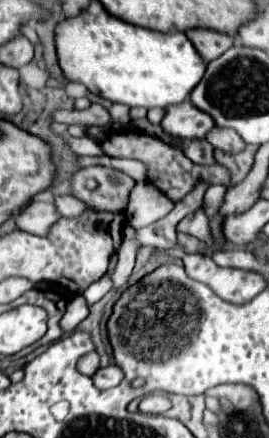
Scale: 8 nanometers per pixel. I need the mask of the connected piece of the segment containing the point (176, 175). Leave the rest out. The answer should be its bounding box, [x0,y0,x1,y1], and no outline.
[101,130,231,202]

